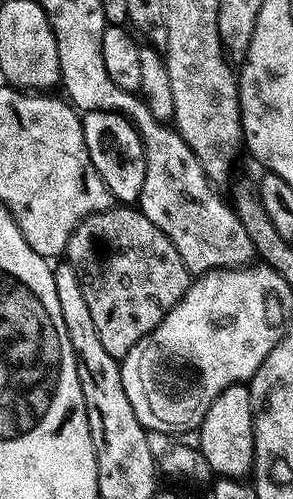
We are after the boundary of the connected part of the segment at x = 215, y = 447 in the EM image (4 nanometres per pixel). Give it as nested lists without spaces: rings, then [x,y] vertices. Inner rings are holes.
[[[244,383],[230,385],[208,402],[208,410],[200,424],[198,436],[198,448],[210,463],[213,474],[221,477],[247,478],[253,472],[256,463],[251,388]]]

